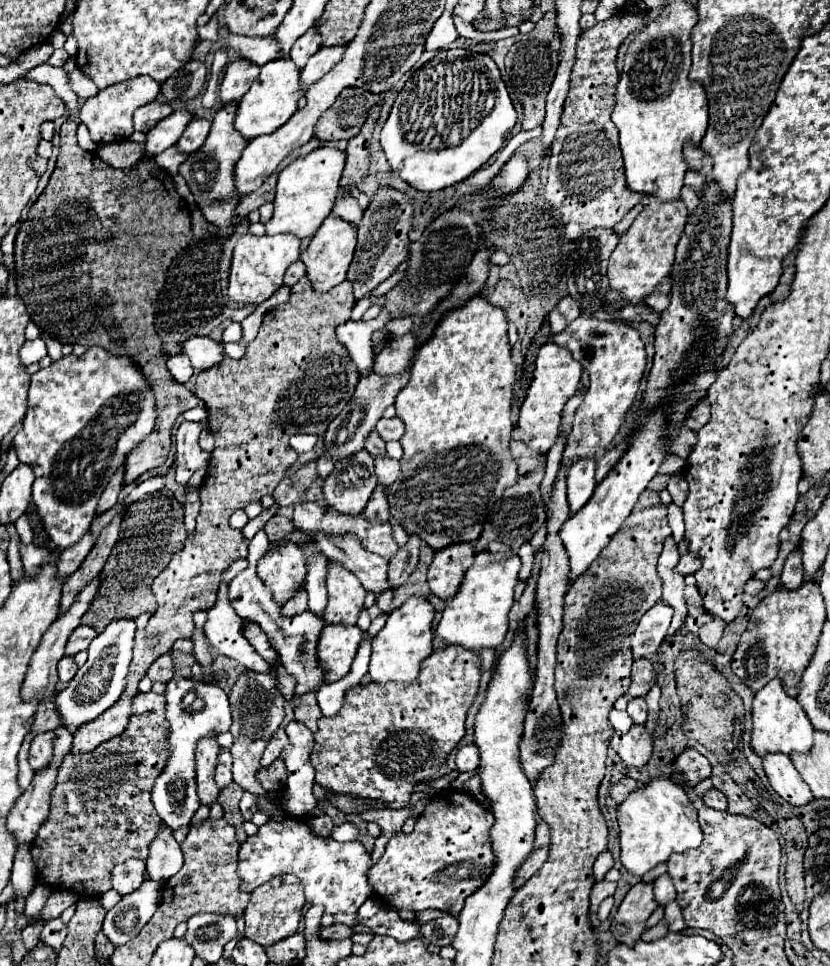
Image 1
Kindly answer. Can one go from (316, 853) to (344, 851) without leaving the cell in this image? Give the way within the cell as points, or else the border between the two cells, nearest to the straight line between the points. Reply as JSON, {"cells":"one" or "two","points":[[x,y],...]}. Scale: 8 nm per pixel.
{"cells":"one","points":[[344,852]]}

